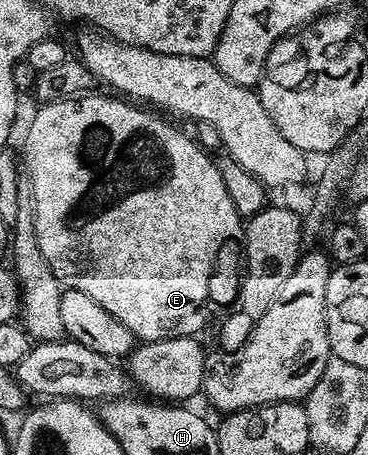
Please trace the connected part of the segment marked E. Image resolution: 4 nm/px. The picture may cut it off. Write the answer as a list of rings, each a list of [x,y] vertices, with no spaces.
[[[88,92],[81,98],[40,105],[27,126],[21,162],[33,184],[35,227],[37,244],[41,244],[41,256],[49,260],[49,268],[53,268],[53,276],[57,276],[60,284],[68,290],[85,292],[89,300],[97,300],[97,304],[101,304],[109,316],[117,316],[117,320],[121,320],[121,324],[125,324],[125,328],[129,328],[129,332],[133,332],[140,343],[198,335],[198,330],[207,322],[207,270],[211,270],[211,254],[215,254],[215,246],[219,246],[228,235],[243,235],[244,219],[225,188],[225,180],[216,159],[211,159],[185,131],[170,126],[166,117],[150,109],[140,108],[119,96],[106,98],[99,93]]]

